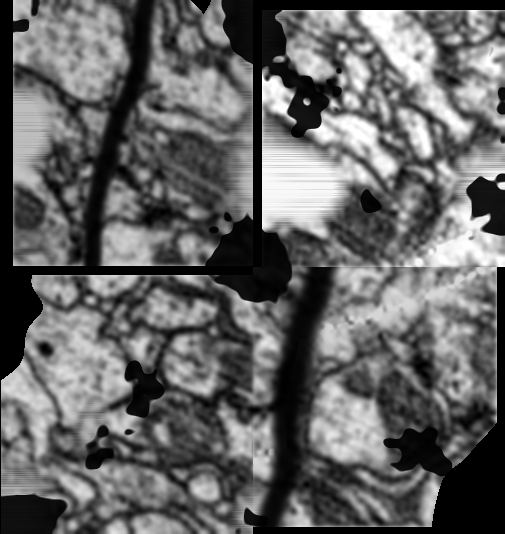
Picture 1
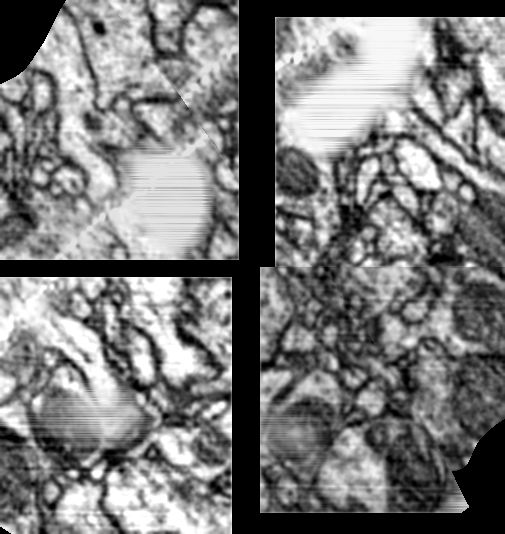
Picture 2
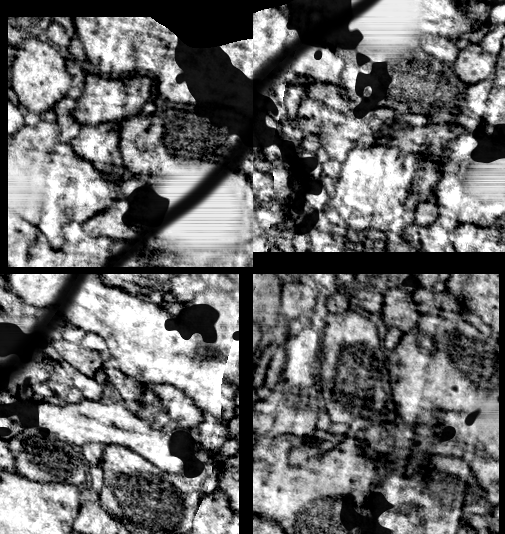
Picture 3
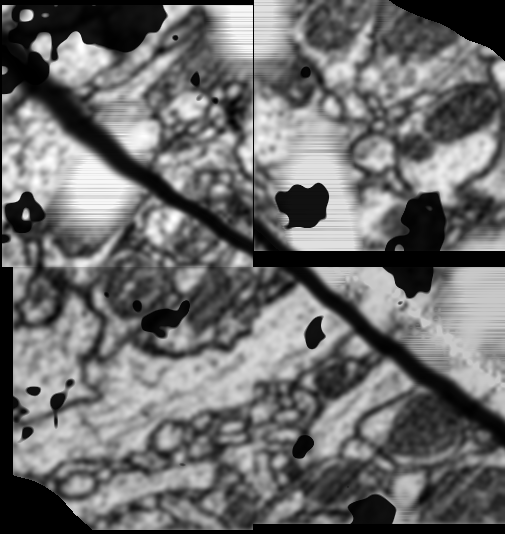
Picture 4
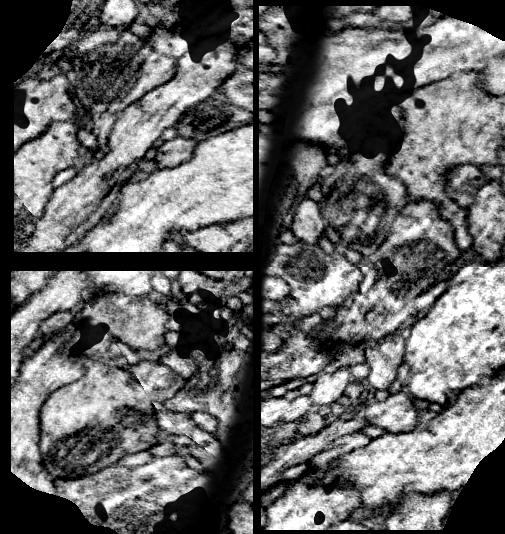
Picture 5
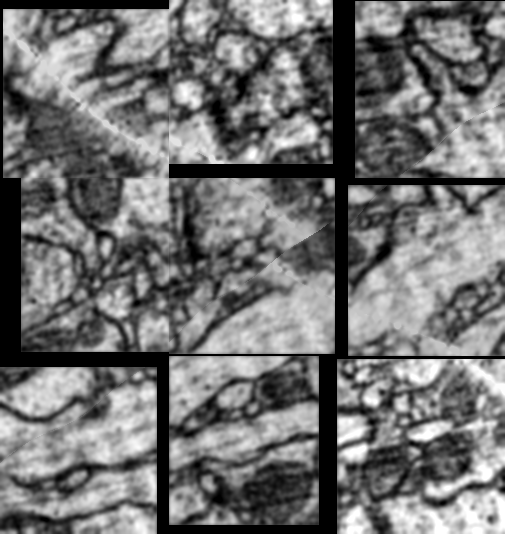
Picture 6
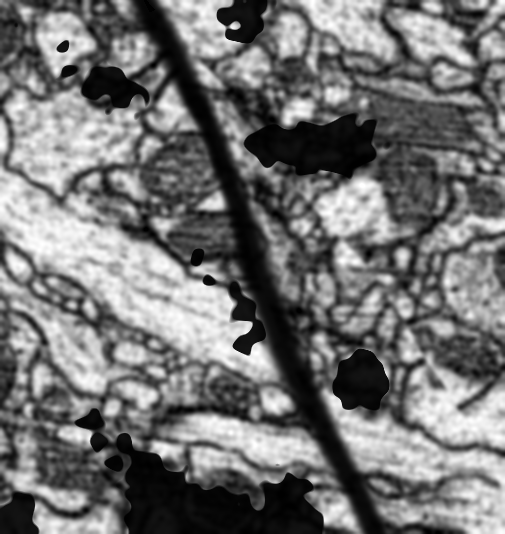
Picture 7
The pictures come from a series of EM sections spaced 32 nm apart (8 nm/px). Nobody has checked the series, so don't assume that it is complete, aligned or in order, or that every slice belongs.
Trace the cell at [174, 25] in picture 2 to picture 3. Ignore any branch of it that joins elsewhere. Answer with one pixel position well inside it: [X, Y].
[100, 145]

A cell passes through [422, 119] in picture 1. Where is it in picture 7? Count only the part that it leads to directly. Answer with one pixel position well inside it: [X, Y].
[276, 401]

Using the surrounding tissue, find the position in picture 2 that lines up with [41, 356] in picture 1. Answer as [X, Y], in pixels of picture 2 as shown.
[92, 35]

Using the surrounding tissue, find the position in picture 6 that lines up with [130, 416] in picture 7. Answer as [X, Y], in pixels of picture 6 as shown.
[385, 415]

